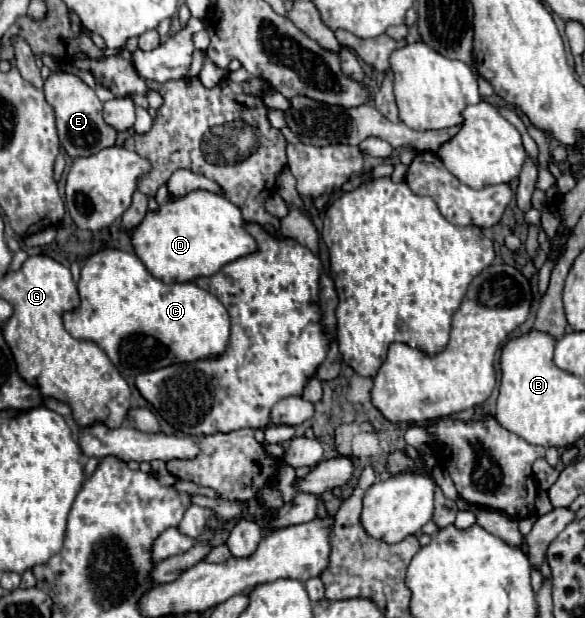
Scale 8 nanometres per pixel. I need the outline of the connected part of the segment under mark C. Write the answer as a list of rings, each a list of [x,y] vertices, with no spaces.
[[[102,247],[100,251],[90,255],[80,271],[78,295],[80,305],[74,311],[66,311],[62,315],[66,331],[76,339],[98,343],[122,377],[136,377],[140,373],[156,371],[172,363],[212,357],[222,353],[228,345],[230,319],[224,305],[212,293],[200,289],[196,283],[162,283],[144,269],[142,261],[134,253],[126,253],[114,247]]]

